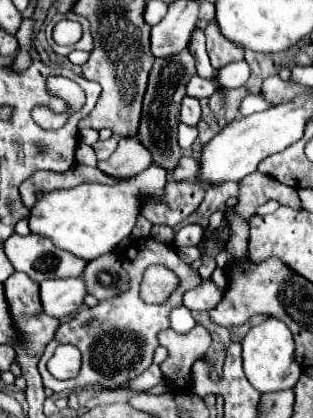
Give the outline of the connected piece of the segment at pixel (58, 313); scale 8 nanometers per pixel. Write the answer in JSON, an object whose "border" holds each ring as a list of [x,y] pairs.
{"border":[[[81,277],[47,279],[39,287],[41,287],[43,313],[55,319],[67,319],[71,313],[75,313],[83,305],[83,297],[87,295],[87,289]]]}

